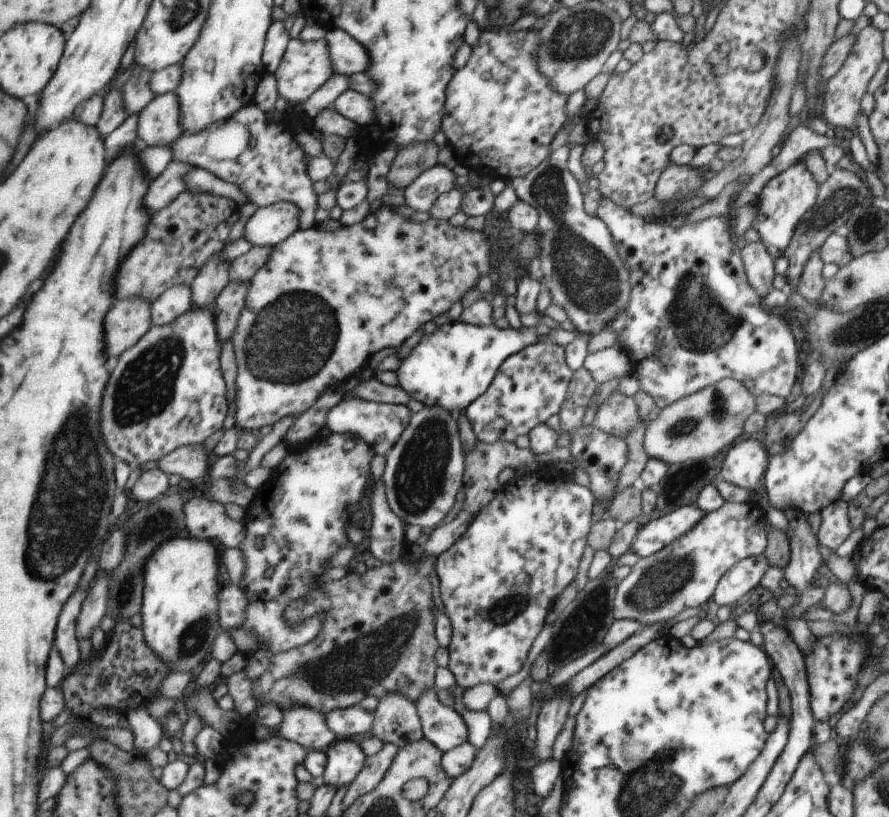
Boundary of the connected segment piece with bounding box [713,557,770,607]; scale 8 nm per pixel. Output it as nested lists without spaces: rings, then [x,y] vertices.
[[[751,557],[738,562],[718,582],[713,595],[714,602],[718,607],[735,605],[760,582],[769,566],[765,557]]]

